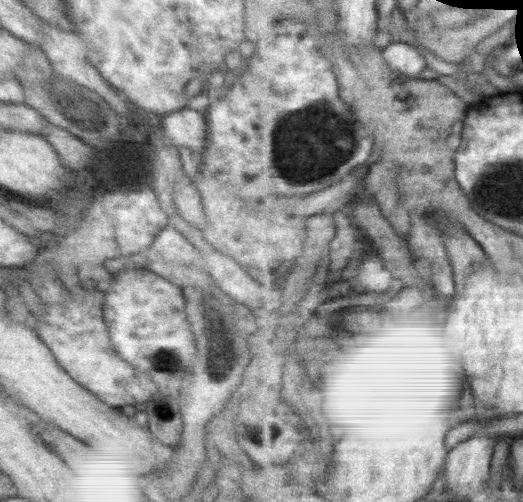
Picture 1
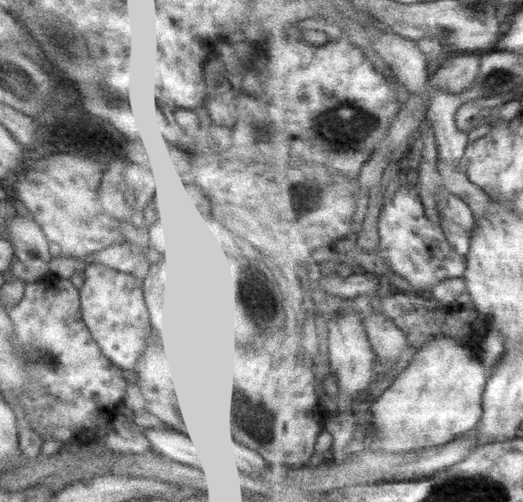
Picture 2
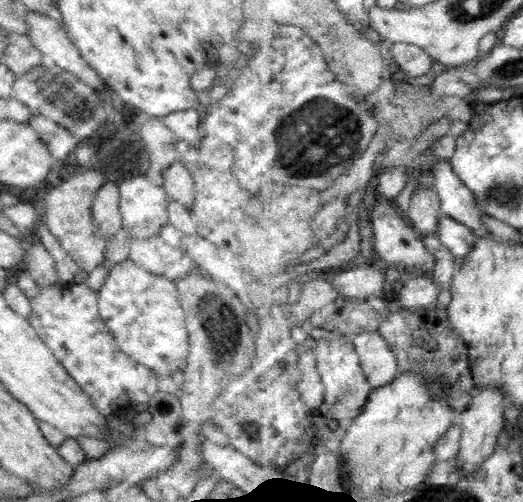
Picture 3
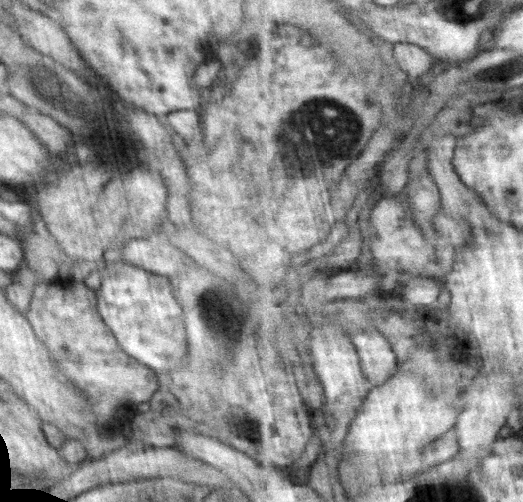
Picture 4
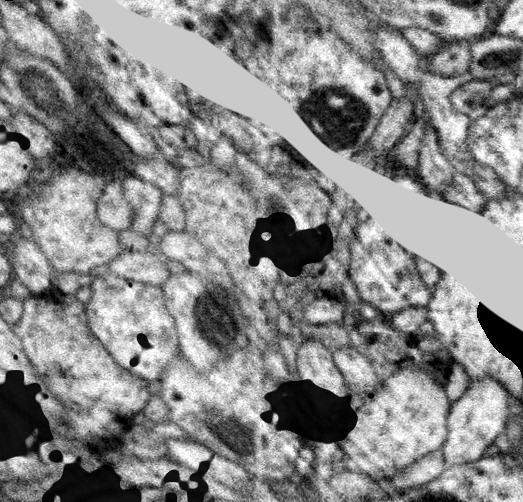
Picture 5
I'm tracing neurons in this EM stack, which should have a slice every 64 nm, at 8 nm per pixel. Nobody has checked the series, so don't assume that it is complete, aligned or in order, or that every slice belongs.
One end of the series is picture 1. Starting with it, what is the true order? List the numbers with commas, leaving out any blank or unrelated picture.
1, 3, 4, 5, 2

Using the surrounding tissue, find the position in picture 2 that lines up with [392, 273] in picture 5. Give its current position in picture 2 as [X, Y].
[422, 246]

